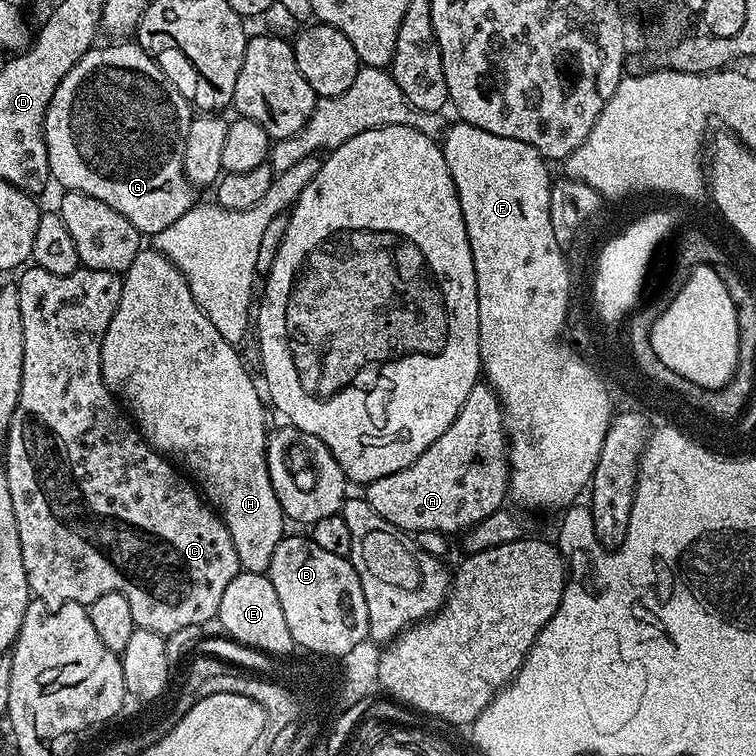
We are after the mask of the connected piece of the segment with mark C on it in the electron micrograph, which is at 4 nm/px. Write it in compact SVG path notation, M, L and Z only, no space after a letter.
M28 266L19 276L16 289L18 303L22 306L22 390L18 390L18 406L14 406L14 414L6 429L8 445L4 448L2 467L6 470L6 482L10 486L14 522L18 522L18 542L22 546L22 566L26 566L29 593L42 601L45 609L51 610L66 602L87 606L101 594L117 592L126 598L126 602L130 602L130 614L134 614L137 628L154 630L165 638L173 636L178 630L186 630L186 626L198 626L207 620L216 620L220 615L222 594L226 591L226 586L230 586L230 582L234 582L242 570L234 542L223 519L209 507L197 485L191 479L183 480L179 476L181 473L144 439L102 378L102 338L106 338L106 326L110 326L114 310L118 310L118 298L122 298L121 277L115 272L83 266L77 268L74 274L65 276Z

